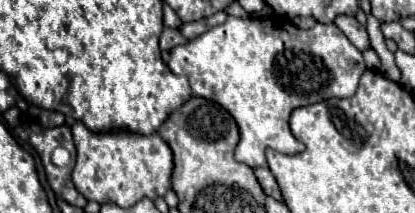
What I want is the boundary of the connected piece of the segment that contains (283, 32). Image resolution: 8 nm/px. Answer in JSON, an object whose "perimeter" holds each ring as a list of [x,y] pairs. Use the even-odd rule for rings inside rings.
{"perimeter":[[[227,16],[227,20],[219,26],[213,26],[211,30],[207,30],[205,34],[197,36],[195,40],[189,40],[187,44],[181,44],[181,46],[175,46],[171,50],[171,58],[167,62],[167,66],[175,72],[175,74],[183,74],[189,78],[189,84],[191,84],[191,90],[195,96],[205,96],[217,104],[221,104],[237,122],[239,126],[239,144],[235,148],[235,160],[237,162],[243,162],[251,168],[257,168],[257,166],[265,166],[267,160],[265,160],[265,150],[267,148],[273,148],[277,152],[283,152],[283,154],[297,154],[297,152],[303,152],[305,146],[291,134],[289,130],[289,112],[293,112],[293,108],[299,108],[299,106],[305,106],[305,104],[315,104],[317,100],[327,100],[331,96],[335,98],[349,98],[353,96],[353,92],[357,90],[357,84],[359,84],[359,78],[361,78],[361,72],[365,70],[365,62],[363,62],[363,54],[347,40],[347,36],[335,26],[335,24],[315,24],[313,28],[309,30],[301,30],[297,26],[291,24],[291,20],[287,18],[275,18],[275,16],[267,16],[267,18],[237,18],[237,16]]]}

